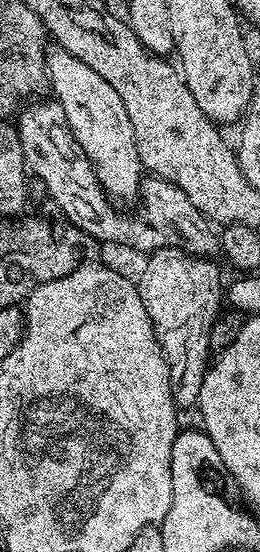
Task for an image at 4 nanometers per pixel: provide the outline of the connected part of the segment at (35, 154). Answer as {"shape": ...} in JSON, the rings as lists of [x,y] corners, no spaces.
{"shape":[[[34,100],[23,105],[16,115],[20,148],[24,152],[29,173],[42,181],[51,200],[66,213],[65,221],[69,225],[89,234],[99,243],[119,242],[134,250],[153,252],[177,248],[199,258],[210,258],[219,253],[220,238],[215,231],[214,234],[210,231],[210,219],[200,213],[196,204],[192,204],[192,200],[188,200],[188,196],[184,196],[176,184],[163,178],[143,177],[140,191],[142,214],[113,214],[110,211],[112,203],[102,191],[92,164],[68,128],[68,116],[64,116],[64,108],[60,108],[56,100],[42,101],[46,100]]]}

